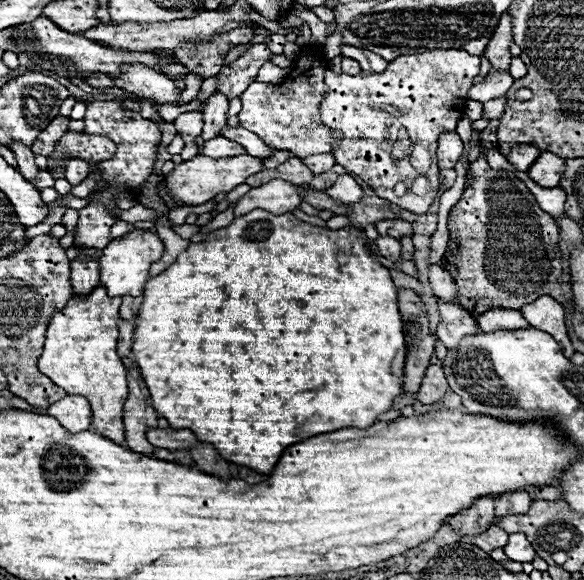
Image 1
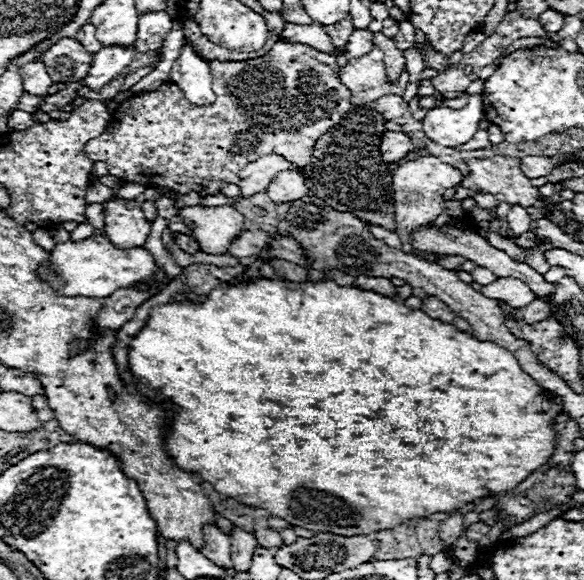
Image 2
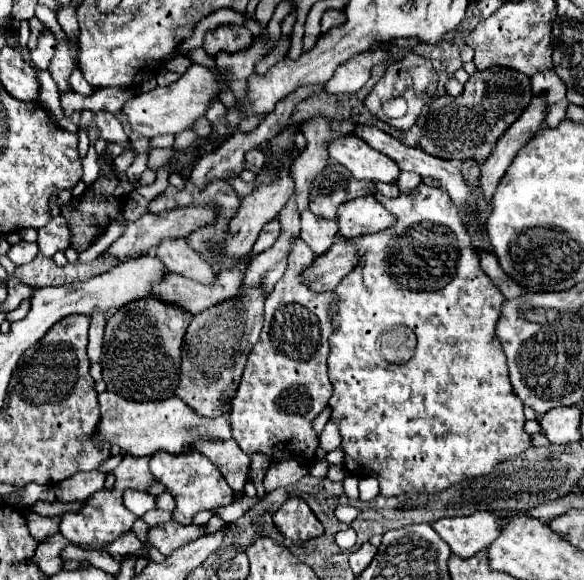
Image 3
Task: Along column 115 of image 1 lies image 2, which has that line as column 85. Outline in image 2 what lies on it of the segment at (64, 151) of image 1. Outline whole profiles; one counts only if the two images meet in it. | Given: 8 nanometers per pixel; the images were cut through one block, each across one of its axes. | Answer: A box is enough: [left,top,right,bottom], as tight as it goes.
[84,42,352,198]

